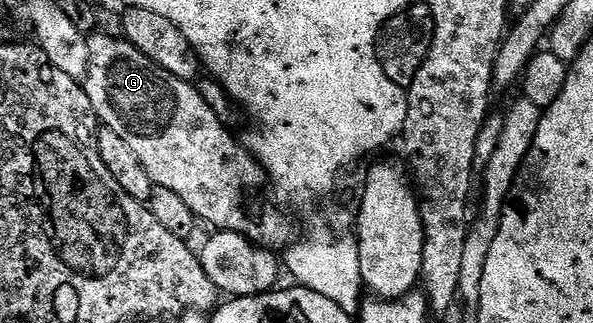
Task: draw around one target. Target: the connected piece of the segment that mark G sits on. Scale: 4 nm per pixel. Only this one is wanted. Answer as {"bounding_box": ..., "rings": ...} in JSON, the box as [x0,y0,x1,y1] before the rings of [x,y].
{"bounding_box":[82,33,294,251],"rings":[[[93,33],[88,36],[88,48],[90,63],[82,86],[90,97],[97,120],[103,126],[114,129],[114,133],[126,141],[126,146],[136,154],[138,161],[142,161],[142,169],[150,173],[153,185],[170,189],[170,193],[182,197],[197,220],[201,224],[209,223],[216,231],[233,231],[244,235],[251,243],[257,243],[267,251],[287,248],[293,242],[294,234],[286,216],[268,211],[261,217],[260,223],[256,219],[248,219],[244,198],[266,183],[264,168],[253,159],[243,142],[236,143],[233,132],[224,127],[223,121],[214,115],[214,109],[206,105],[196,85],[187,79],[174,77],[174,73],[166,73],[166,69],[154,65],[146,53],[138,53],[138,49],[134,49],[134,45],[130,45],[125,38],[115,39]]]}

